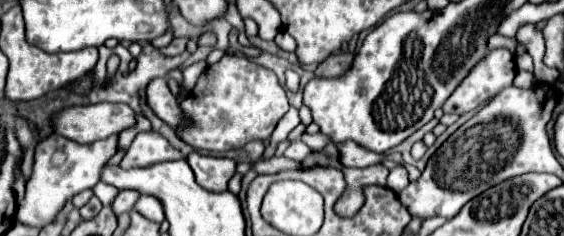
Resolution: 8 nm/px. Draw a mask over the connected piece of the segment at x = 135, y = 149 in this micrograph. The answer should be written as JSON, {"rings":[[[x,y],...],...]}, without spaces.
{"rings":[[[155,130],[149,132],[139,132],[129,146],[121,166],[125,168],[137,168],[137,166],[149,166],[165,160],[181,160],[185,154],[177,148],[173,148],[161,134]]]}

